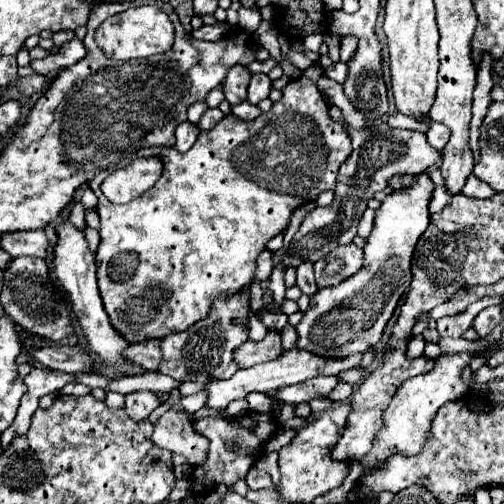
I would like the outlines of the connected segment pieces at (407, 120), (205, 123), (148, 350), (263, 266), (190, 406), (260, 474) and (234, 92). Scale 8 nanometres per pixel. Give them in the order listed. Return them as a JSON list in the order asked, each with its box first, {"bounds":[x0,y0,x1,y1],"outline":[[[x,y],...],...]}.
[{"bounds":[387,111,430,134],"outline":[[[398,111],[390,113],[387,123],[389,127],[392,127],[392,129],[407,129],[412,131],[419,131],[424,134],[426,134],[430,128],[429,119],[427,119],[427,121],[423,120],[418,122],[413,117],[402,115]]]},{"bounds":[198,109,224,131],"outline":[[[208,109],[208,111],[202,115],[202,119],[200,119],[200,123],[198,123],[198,129],[200,129],[200,131],[210,131],[210,127],[214,127],[222,117],[224,117],[224,113],[222,113],[220,109]]]},{"bounds":[126,339,162,372],"outline":[[[150,339],[150,341],[142,341],[142,343],[126,347],[126,359],[130,359],[134,365],[149,372],[158,369],[160,357],[162,357],[162,353],[158,347],[158,339]]]},{"bounds":[252,249,274,283],"outline":[[[264,249],[262,253],[260,253],[260,257],[258,257],[258,261],[256,261],[256,273],[254,273],[254,277],[252,277],[252,283],[262,283],[262,281],[266,281],[268,277],[270,277],[270,273],[272,273],[272,267],[274,265],[274,259],[272,259],[272,253],[268,251],[268,249]]]},{"bounds":[182,391,206,415],"outline":[[[198,391],[198,393],[190,395],[190,397],[182,397],[182,407],[184,407],[184,411],[186,411],[188,415],[196,413],[196,411],[202,409],[204,405],[206,405],[206,391]]]},{"bounds":[246,467,272,489],"outline":[[[252,467],[246,475],[246,483],[250,489],[266,489],[266,487],[272,487],[272,481],[270,481],[270,475],[258,467]]]},{"bounds":[222,65,250,105],"outline":[[[236,65],[228,71],[222,87],[224,87],[224,97],[230,105],[236,105],[236,103],[242,103],[246,99],[246,89],[248,89],[248,83],[250,83],[250,73],[246,67],[242,65]]]}]

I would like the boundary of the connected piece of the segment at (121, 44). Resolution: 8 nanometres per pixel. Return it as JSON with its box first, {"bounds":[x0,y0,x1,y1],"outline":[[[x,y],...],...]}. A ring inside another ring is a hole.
{"bounds":[96,7,174,61],"outline":[[[134,7],[124,13],[118,13],[106,19],[96,29],[96,43],[104,51],[106,57],[118,61],[131,59],[146,59],[150,55],[166,53],[172,47],[174,39],[174,25],[170,23],[168,15],[162,13],[158,7]]]}

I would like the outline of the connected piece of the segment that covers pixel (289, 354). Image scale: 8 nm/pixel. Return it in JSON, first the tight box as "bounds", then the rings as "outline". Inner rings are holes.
{"bounds":[206,349,362,409],"outline":[[[292,349],[292,351],[286,351],[284,355],[280,355],[278,359],[270,361],[270,363],[254,365],[254,367],[248,367],[248,369],[238,369],[234,373],[234,377],[228,379],[228,381],[214,381],[214,383],[210,383],[206,387],[206,391],[208,391],[208,405],[206,407],[224,409],[230,401],[242,399],[242,397],[246,397],[252,391],[270,393],[270,391],[276,391],[276,389],[282,389],[282,387],[288,387],[288,385],[294,385],[294,383],[302,383],[306,379],[314,379],[318,375],[338,375],[340,371],[356,367],[360,361],[362,361],[362,353],[348,355],[348,357],[342,357],[342,359],[322,359],[322,357],[314,355],[314,353]]]}

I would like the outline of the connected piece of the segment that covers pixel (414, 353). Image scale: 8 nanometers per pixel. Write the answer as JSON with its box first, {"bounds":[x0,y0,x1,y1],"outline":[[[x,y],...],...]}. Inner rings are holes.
{"bounds":[407,334,427,359],"outline":[[[422,334],[414,336],[407,347],[408,359],[415,359],[422,355],[427,341]]]}

